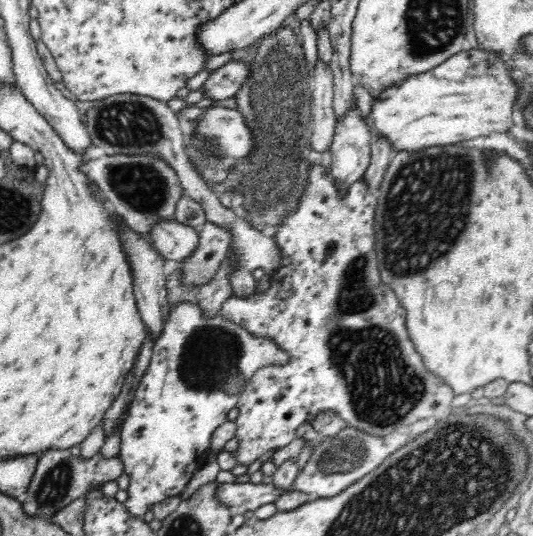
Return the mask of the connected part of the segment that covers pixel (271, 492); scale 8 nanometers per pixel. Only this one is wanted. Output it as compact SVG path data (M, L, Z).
M219 483L215 487L215 500L223 507L245 507L245 511L254 511L265 503L275 502L281 495L273 485L252 485L251 483Z

